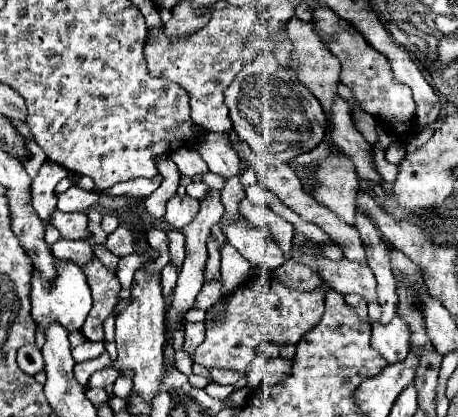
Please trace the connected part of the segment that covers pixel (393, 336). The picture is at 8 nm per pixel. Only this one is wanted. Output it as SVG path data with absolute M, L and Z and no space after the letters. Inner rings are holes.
M394 317L390 323L372 323L372 347L388 361L404 361L410 351L410 329L402 317Z

